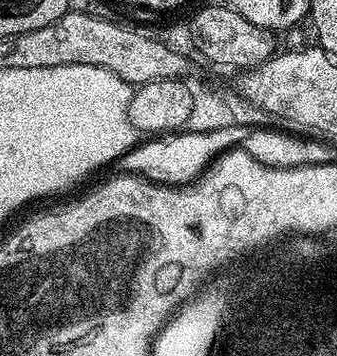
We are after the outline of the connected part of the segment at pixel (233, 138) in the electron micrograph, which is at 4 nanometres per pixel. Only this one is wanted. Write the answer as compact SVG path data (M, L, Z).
M237 126L214 131L188 131L184 130L137 143L133 149L123 155L122 164L127 169L125 171L162 185L186 185L194 181L220 154L239 145L246 135L245 129Z

